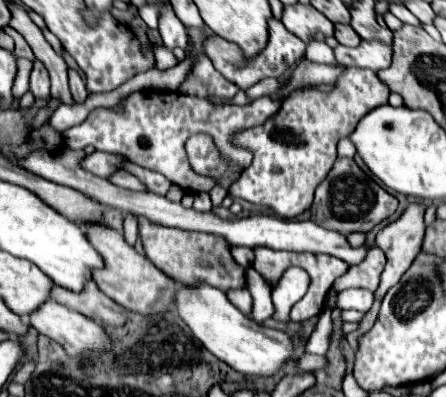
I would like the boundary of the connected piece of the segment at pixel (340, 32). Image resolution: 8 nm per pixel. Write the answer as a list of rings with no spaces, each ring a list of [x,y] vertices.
[[[336,24],[334,26],[334,38],[344,44],[344,46],[358,46],[360,44],[360,36],[350,28],[350,24]]]

